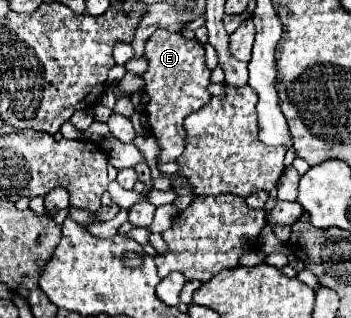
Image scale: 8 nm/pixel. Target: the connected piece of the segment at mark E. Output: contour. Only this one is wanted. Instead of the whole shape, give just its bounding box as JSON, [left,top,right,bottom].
[142,29,210,161]

